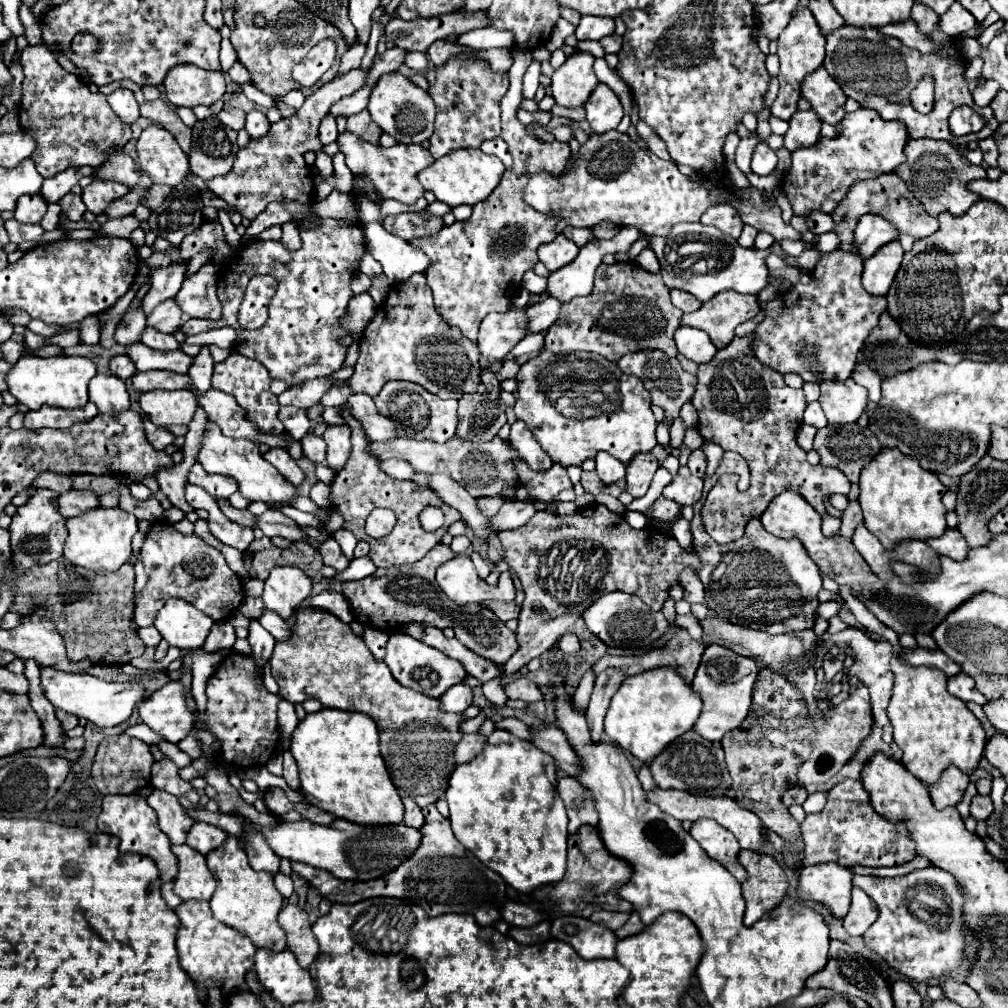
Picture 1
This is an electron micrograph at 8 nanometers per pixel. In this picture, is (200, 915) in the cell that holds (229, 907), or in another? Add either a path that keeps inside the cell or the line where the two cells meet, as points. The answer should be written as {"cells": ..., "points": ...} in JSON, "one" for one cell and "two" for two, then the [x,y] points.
{"cells":"two","points":[[209,902],[214,917],[220,923],[233,927],[236,931],[240,931],[241,934],[249,937],[257,948]]}

